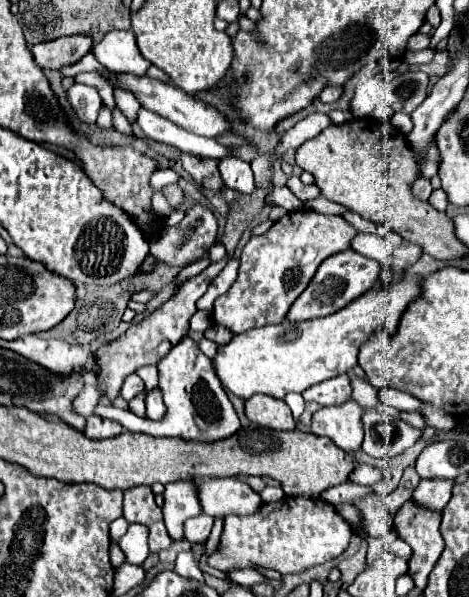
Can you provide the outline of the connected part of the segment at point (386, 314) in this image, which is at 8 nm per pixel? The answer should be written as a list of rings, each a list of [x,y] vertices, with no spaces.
[[[399,280],[389,290],[371,288],[349,306],[339,312],[305,320],[305,322],[281,322],[261,328],[253,328],[217,348],[213,362],[215,374],[221,386],[235,396],[247,400],[253,394],[267,394],[273,398],[285,398],[289,392],[303,392],[323,380],[347,374],[357,364],[357,354],[361,344],[377,330],[389,326],[397,328],[401,314],[419,296],[419,282]]]

